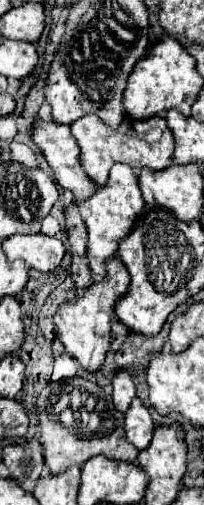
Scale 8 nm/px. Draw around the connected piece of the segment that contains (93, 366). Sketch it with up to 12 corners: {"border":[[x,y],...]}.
{"border":[[121,258],[53,316],[57,336],[95,372],[109,350],[111,314],[129,274]]}

